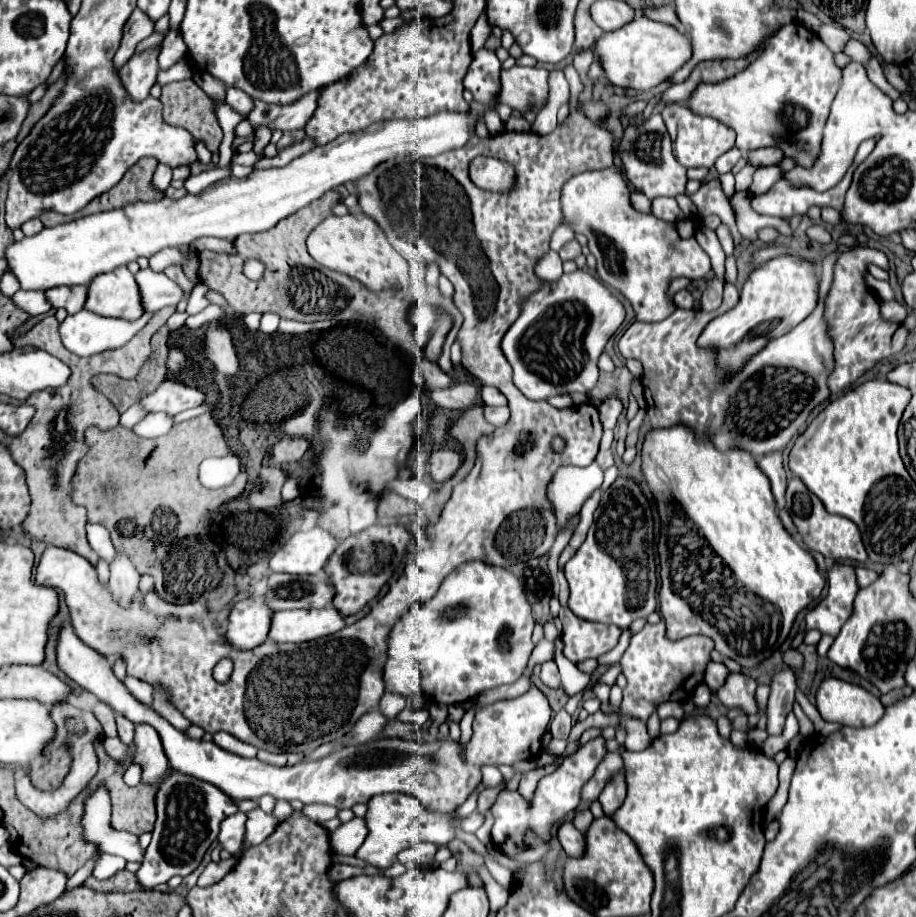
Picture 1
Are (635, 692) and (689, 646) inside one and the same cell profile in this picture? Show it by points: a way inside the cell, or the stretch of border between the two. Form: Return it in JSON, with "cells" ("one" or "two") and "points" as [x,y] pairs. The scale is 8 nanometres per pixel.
{"cells":"one","points":[[641,668],[658,647]]}

